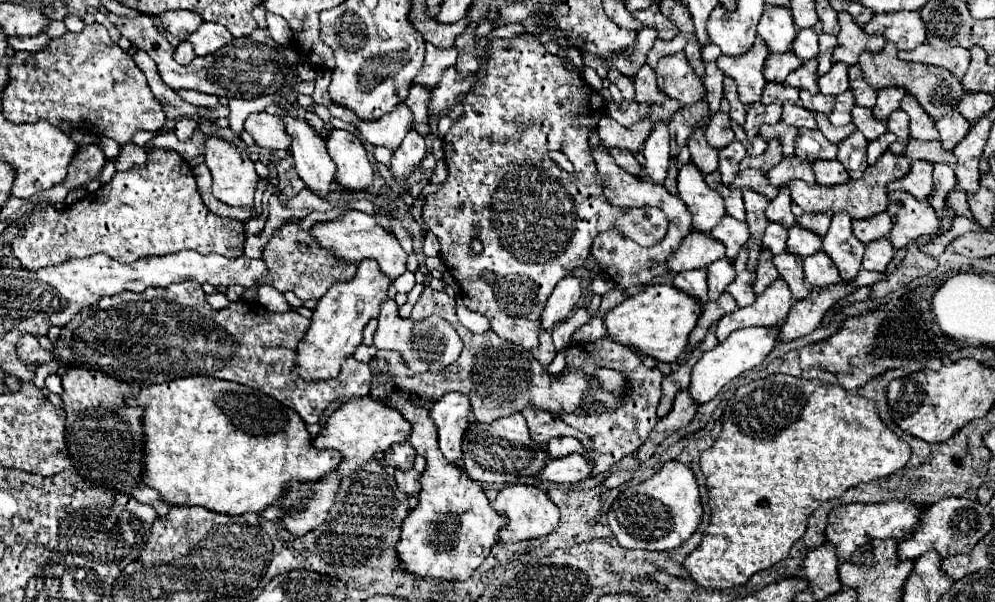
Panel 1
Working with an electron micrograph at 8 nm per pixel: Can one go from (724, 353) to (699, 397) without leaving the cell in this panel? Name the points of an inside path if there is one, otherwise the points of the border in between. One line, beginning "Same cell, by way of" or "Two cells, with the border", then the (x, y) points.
Same cell, by way of (717, 370)

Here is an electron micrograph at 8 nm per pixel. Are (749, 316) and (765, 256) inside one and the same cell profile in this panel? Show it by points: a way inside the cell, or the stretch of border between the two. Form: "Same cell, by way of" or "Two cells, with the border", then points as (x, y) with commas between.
Two cells, with the border (757, 296), (761, 295), (772, 283), (774, 283), (774, 281), (777, 281), (780, 278)

